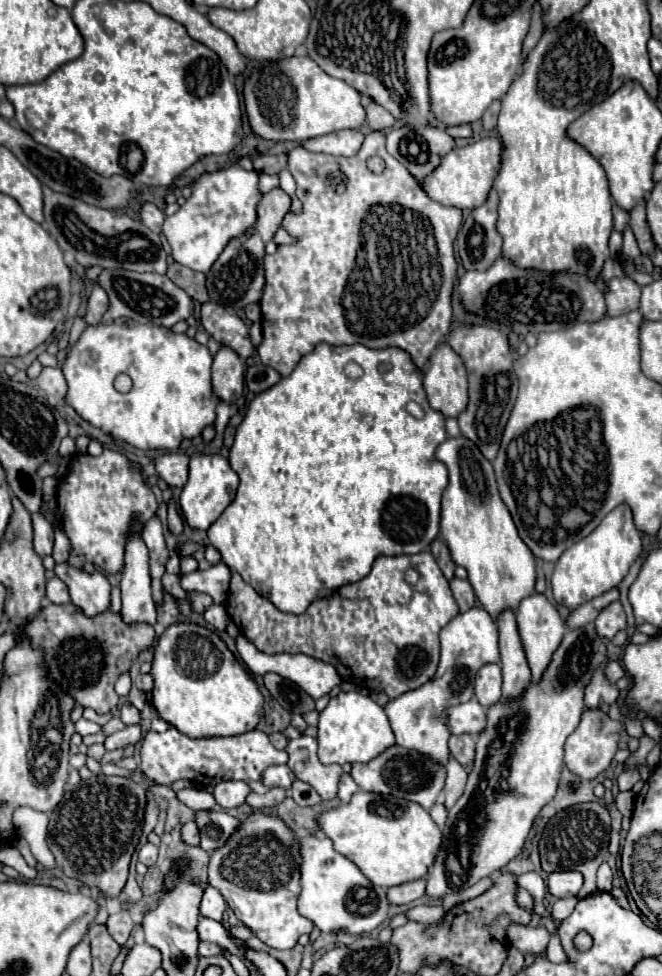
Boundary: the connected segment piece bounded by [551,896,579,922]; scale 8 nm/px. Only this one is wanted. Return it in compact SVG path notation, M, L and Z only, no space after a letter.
M571 896L571 898L563 898L563 900L557 900L557 902L553 904L553 910L551 910L553 920L557 920L557 922L565 920L565 918L573 912L573 908L575 908L577 902L579 902L579 898L575 898L575 896Z

